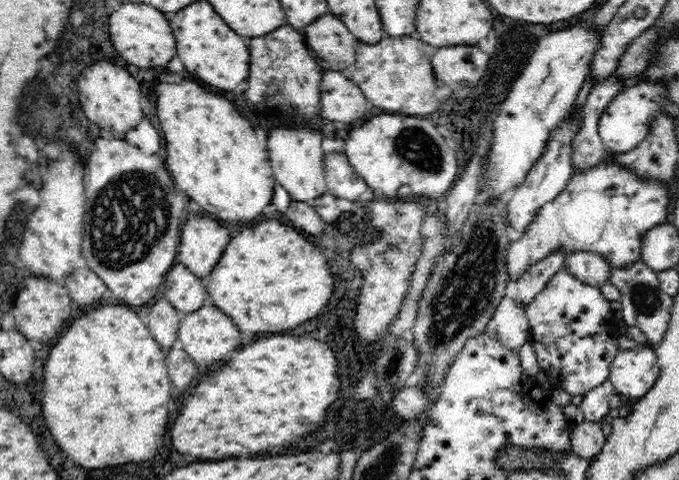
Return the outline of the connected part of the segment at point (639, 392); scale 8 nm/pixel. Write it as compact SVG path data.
M643 346L621 350L614 356L610 368L609 381L622 399L644 398L661 374L656 353Z

